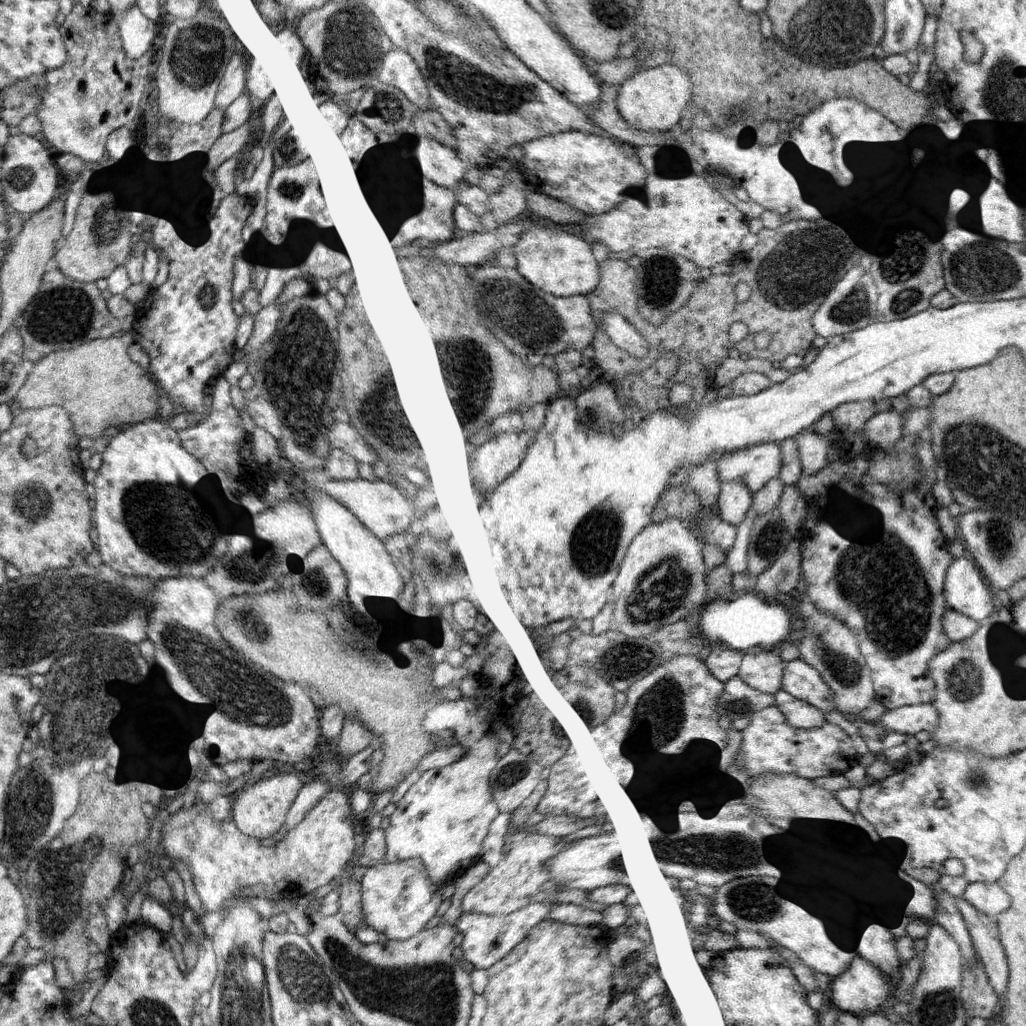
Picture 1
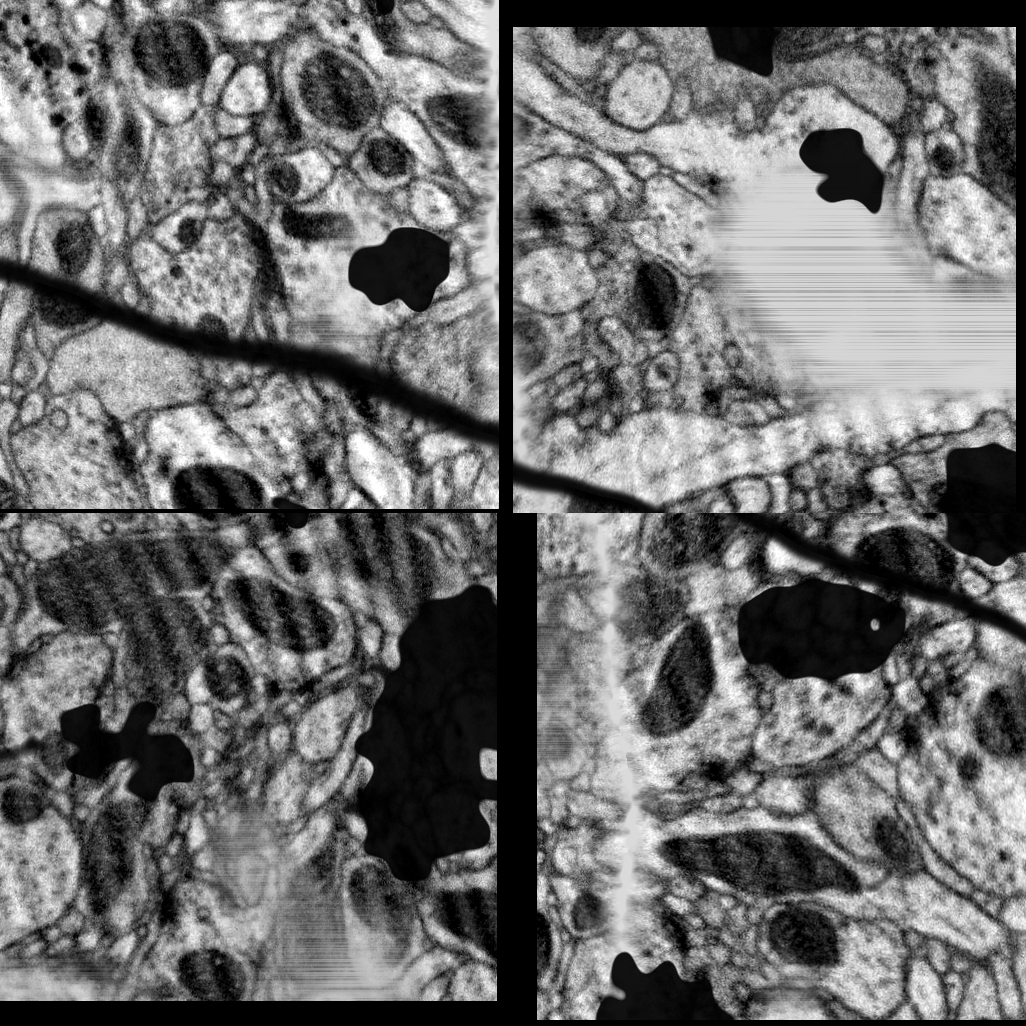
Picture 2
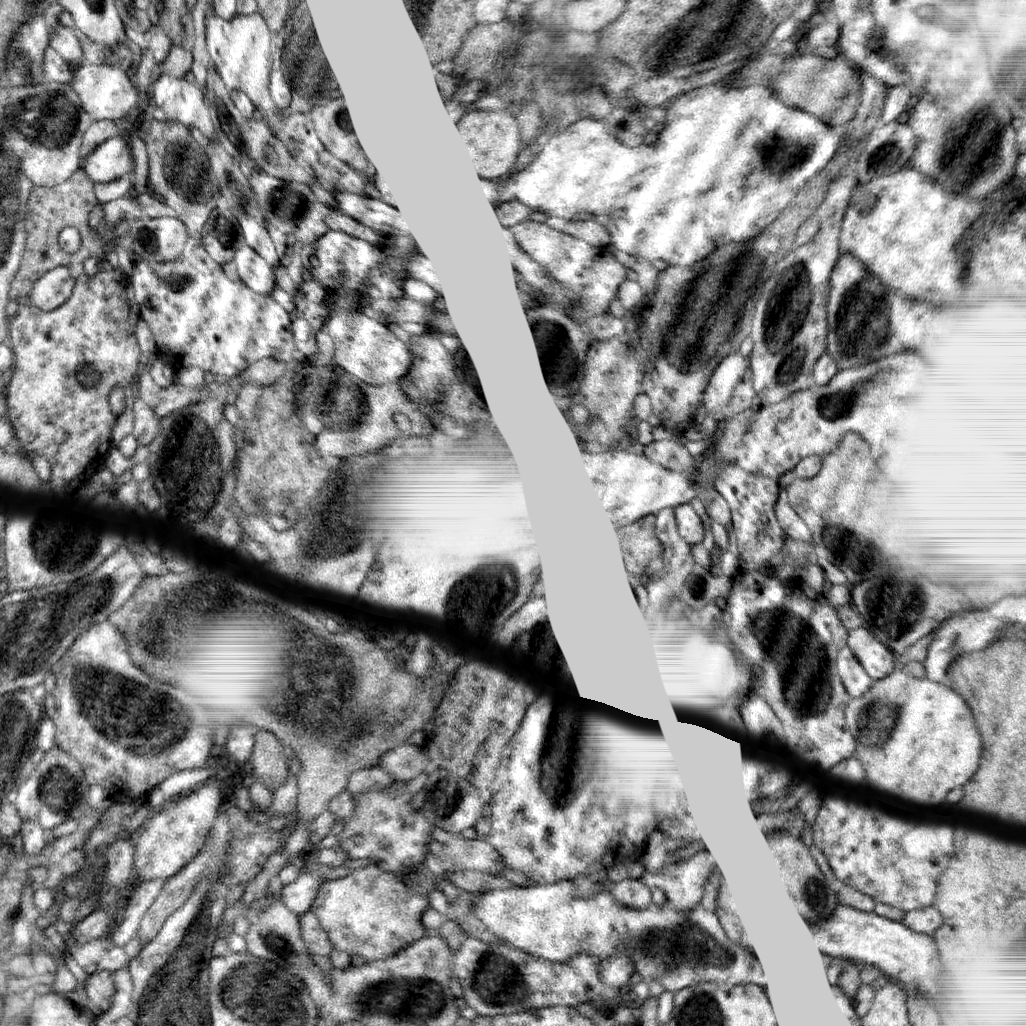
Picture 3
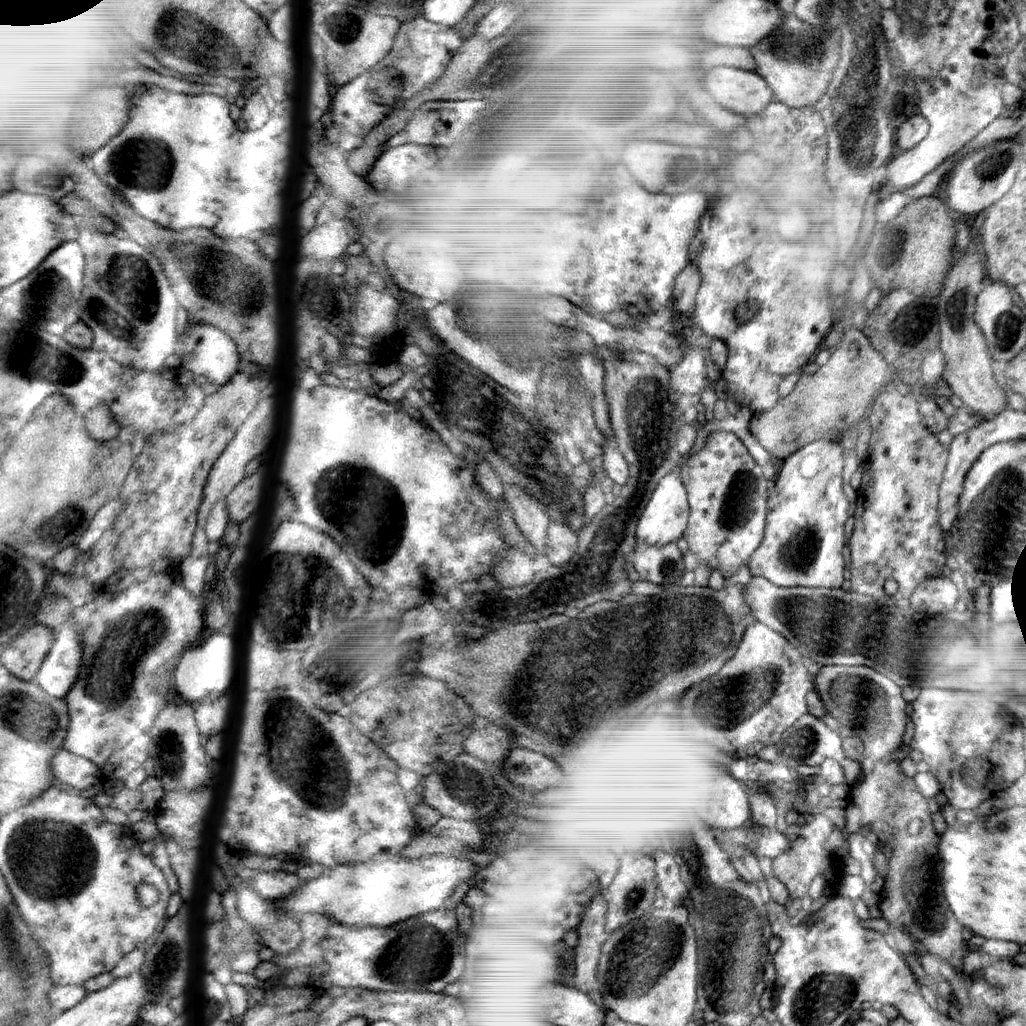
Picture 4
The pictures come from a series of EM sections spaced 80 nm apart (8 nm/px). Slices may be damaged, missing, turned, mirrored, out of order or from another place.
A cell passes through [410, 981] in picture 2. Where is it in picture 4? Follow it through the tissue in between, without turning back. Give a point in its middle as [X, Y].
[563, 1006]

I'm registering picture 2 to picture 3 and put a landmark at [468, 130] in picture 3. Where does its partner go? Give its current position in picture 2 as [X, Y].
[628, 74]

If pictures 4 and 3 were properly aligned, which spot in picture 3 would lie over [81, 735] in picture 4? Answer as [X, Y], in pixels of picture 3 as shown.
[839, 734]

